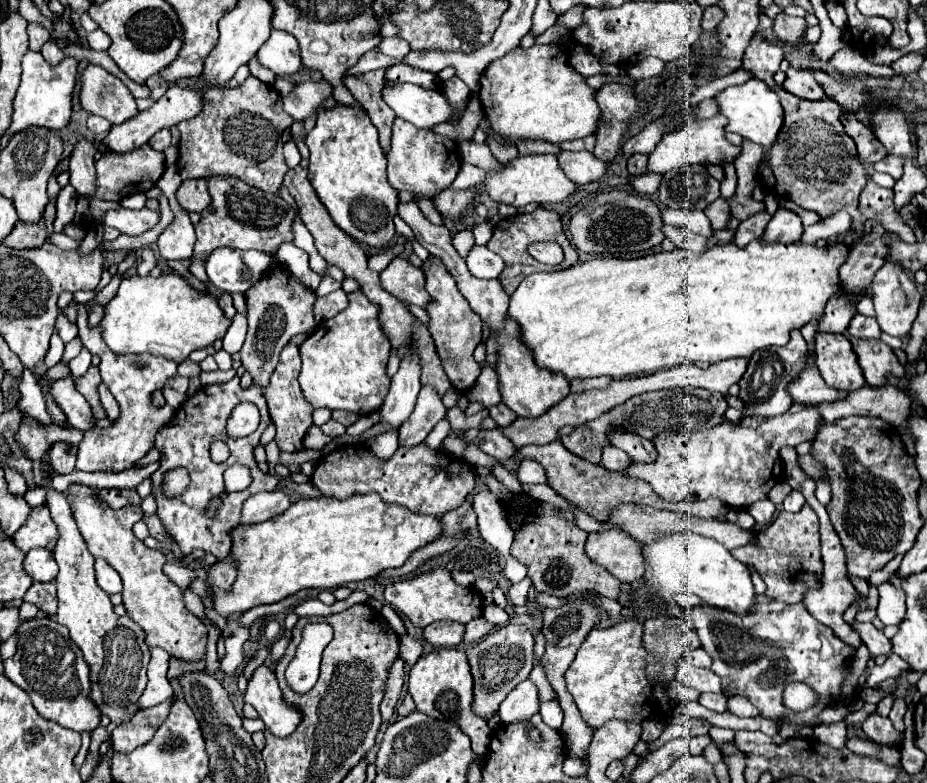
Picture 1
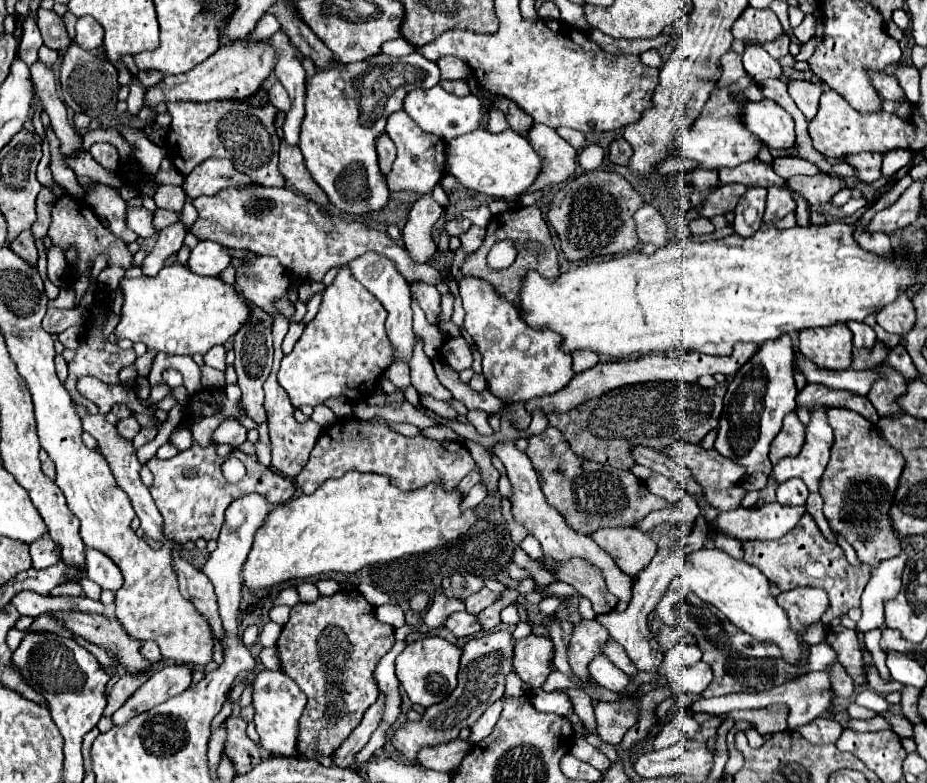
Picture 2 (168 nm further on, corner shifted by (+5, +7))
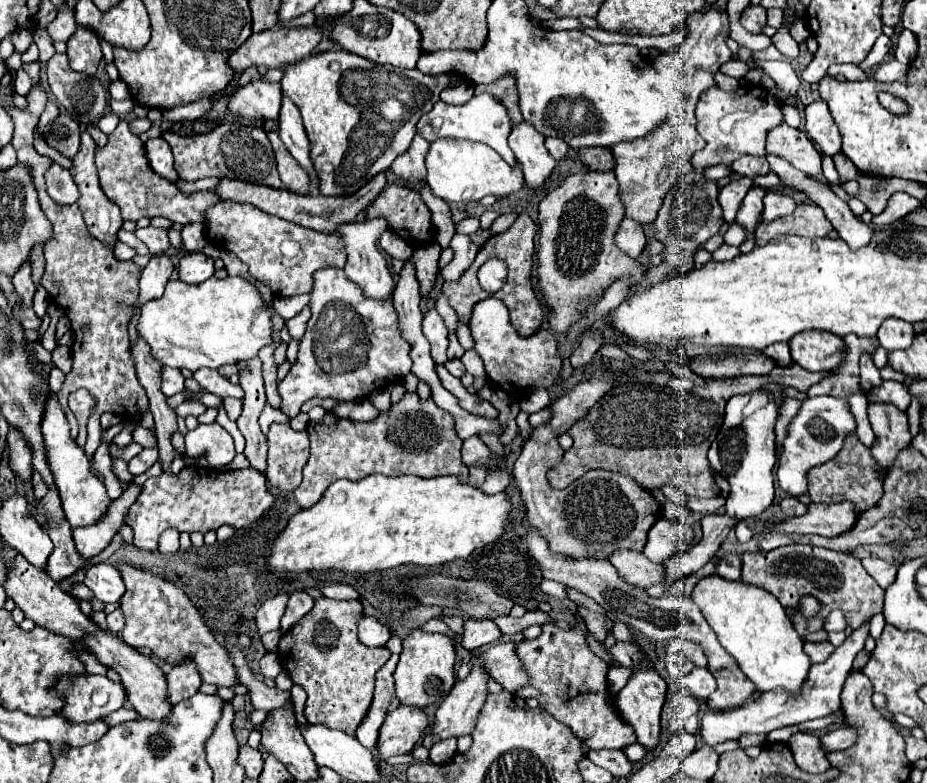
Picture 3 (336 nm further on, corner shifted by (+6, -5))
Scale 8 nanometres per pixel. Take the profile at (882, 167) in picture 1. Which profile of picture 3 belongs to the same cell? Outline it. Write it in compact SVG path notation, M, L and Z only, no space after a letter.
M836 153L832 159L834 159L834 165L836 165L836 171L838 171L840 179L850 181L850 179L860 179L860 177L866 177L866 175L858 173L856 165L854 165L852 161L848 161L848 159L846 159L842 153Z

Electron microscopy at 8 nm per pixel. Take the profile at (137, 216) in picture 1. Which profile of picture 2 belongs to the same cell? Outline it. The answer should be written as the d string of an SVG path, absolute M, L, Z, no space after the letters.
M129 207L127 223L143 239L149 239L157 233L157 229L153 227L153 213L147 211L145 207Z

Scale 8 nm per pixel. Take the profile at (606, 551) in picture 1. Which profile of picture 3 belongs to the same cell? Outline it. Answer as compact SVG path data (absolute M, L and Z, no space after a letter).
M618 549L614 553L610 553L608 561L618 569L618 575L634 585L634 587L650 587L656 583L664 581L664 571L662 565L652 563L650 559L646 559L640 551L626 551L626 549Z

